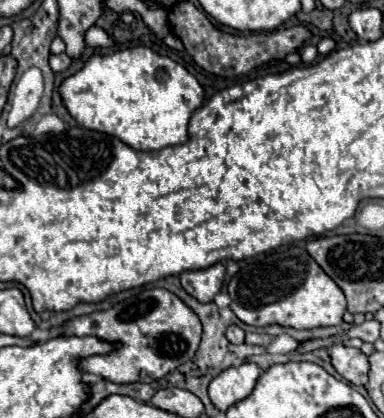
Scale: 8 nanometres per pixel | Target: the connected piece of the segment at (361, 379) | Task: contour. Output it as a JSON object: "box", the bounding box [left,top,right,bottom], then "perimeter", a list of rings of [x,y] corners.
{"box":[328,343,368,385],"perimeter":[[[332,343],[328,347],[330,351],[330,361],[346,381],[352,385],[366,385],[368,383],[368,357],[354,347],[346,347],[342,343]]]}

